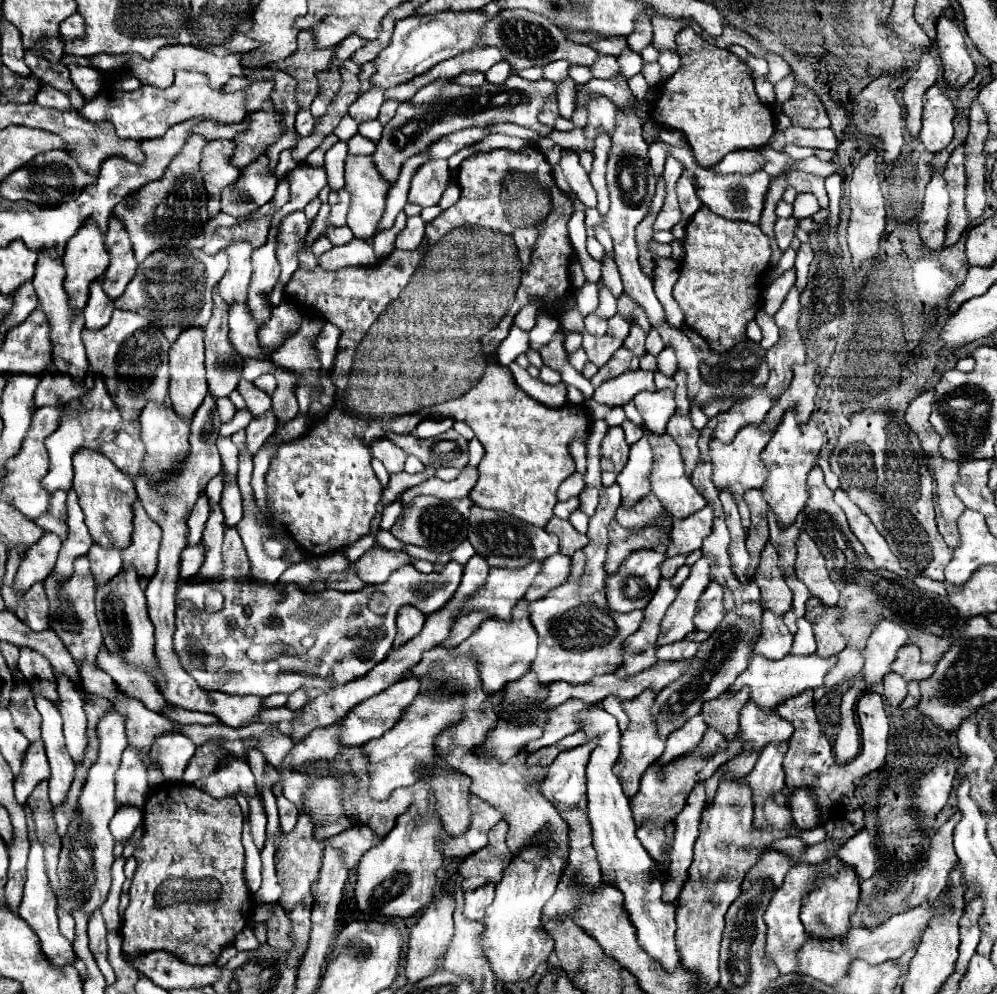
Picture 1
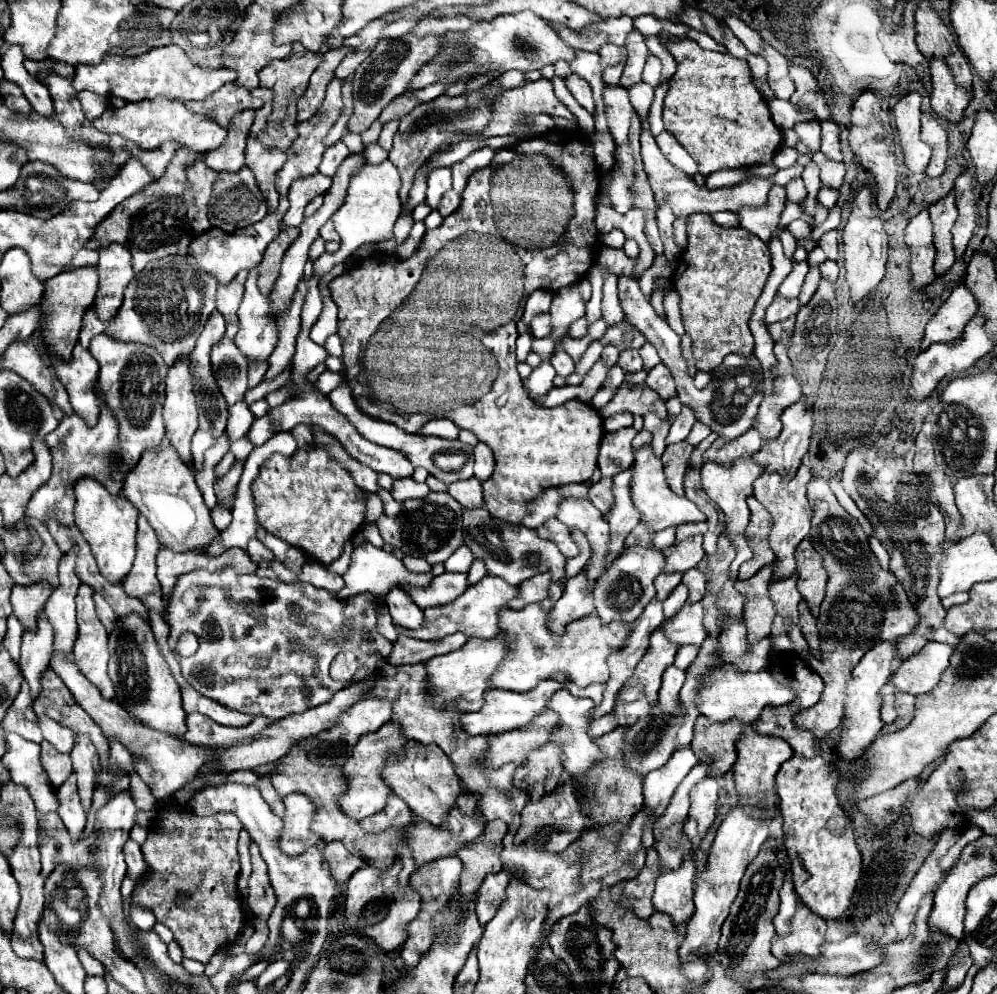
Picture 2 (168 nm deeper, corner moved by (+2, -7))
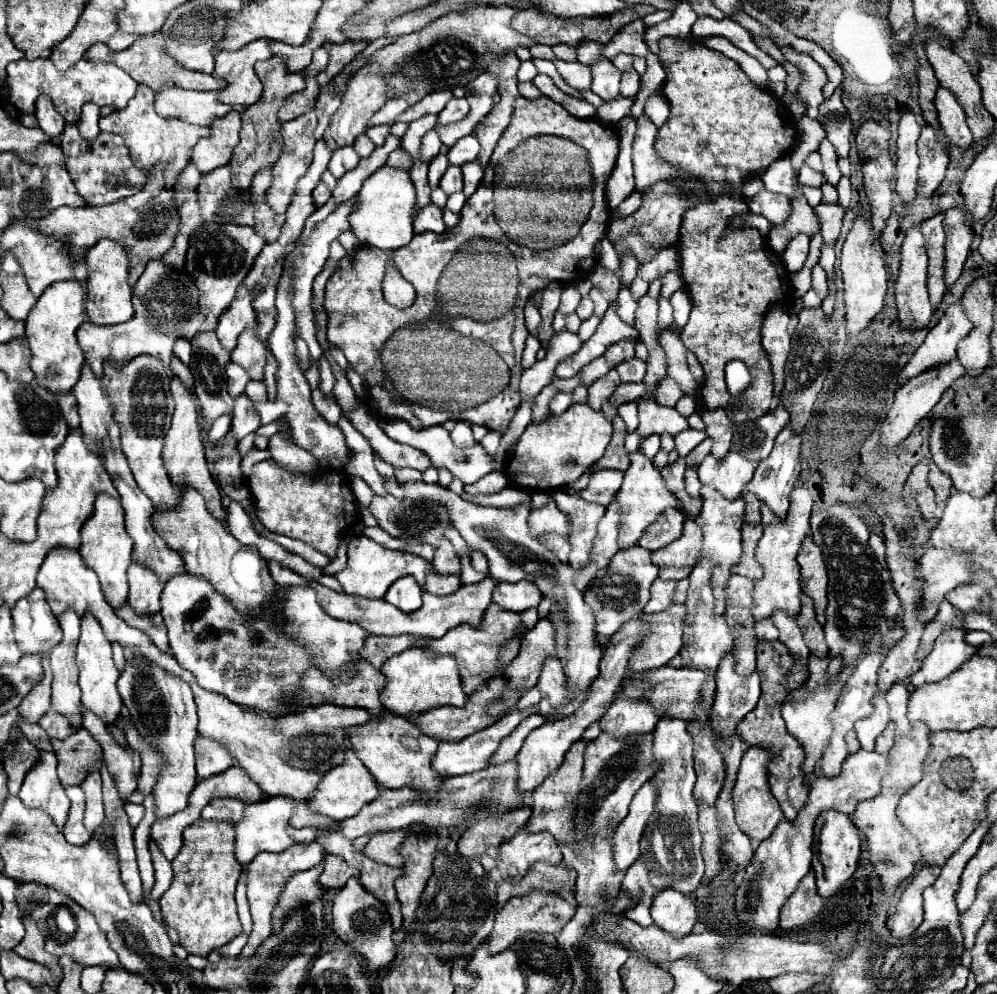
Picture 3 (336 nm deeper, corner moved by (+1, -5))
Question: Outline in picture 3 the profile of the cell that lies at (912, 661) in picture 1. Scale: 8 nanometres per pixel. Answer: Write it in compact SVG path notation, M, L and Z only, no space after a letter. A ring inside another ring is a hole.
M949 629L941 637L935 639L931 653L923 659L923 667L909 677L913 687L921 687L925 683L941 681L949 677L949 673L957 671L977 649L965 643L965 633L961 629Z

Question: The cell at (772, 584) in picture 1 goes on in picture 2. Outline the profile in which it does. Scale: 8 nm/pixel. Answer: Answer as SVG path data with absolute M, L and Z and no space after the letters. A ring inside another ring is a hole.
M760 569L752 579L734 581L734 587L744 595L744 623L748 629L748 643L754 645L762 637L770 635L770 625L776 615L772 601L768 599L768 583L772 577L772 569Z

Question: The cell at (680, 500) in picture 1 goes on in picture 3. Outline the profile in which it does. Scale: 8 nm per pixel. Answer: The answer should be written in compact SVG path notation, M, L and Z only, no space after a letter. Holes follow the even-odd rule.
M635 451L629 455L631 457L631 465L625 471L625 479L621 489L617 491L617 503L623 509L623 517L621 517L621 533L619 533L619 547L631 547L637 545L639 537L645 533L645 529L657 521L657 517L673 507L673 509L681 509L681 501L677 501L677 497L673 497L673 493L669 493L665 479L661 477L661 471L653 465L651 459L647 459L643 453Z

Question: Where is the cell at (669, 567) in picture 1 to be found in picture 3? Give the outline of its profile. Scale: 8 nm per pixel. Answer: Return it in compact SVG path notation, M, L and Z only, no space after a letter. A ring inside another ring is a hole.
M657 579L651 585L651 599L645 605L645 613L659 613L663 609L669 609L673 605L673 593L675 593L675 581L663 581Z

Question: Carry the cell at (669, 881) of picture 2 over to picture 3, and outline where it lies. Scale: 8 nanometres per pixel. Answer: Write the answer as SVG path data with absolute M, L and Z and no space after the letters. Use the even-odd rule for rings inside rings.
M665 889L653 897L651 917L655 925L667 933L685 937L697 923L697 907L689 895L677 893L675 889Z

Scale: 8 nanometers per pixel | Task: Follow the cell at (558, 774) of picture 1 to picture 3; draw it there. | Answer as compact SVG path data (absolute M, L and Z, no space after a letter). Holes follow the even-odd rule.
M521 829L501 845L501 861L497 869L507 871L509 867L515 867L517 877L521 877L537 861L545 861L551 865L559 863L561 851L557 847L557 841L549 833L529 833Z

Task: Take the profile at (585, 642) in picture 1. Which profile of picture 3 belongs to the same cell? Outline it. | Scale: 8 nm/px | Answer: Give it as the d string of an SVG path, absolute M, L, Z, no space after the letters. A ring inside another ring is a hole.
M491 603L489 609L485 611L485 617L481 621L479 629L473 629L469 625L459 625L457 629L451 629L445 633L441 639L429 639L427 645L417 645L421 649L433 649L439 653L451 653L457 657L459 669L461 669L461 679L463 679L463 689L467 695L471 695L475 689L485 685L491 677L505 677L505 667L499 661L499 651L505 647L511 639L519 637L523 639L527 633L527 627L521 621L521 613L509 613L501 609L497 603Z

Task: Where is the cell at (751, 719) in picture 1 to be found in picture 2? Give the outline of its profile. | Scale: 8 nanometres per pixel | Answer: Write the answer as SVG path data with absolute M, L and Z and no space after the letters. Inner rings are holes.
M758 733L742 735L740 741L736 743L736 747L738 747L738 759L734 763L734 781L736 781L738 803L754 819L772 819L778 809L778 795L774 791L774 777L776 777L780 765L784 761L788 761L794 751L784 739L758 735ZM760 803L764 803L766 807L758 807Z

